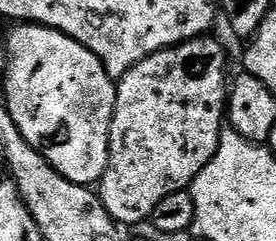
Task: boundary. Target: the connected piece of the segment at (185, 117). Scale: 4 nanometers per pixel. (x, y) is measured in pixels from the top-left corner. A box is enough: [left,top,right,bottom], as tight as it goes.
[96,37,228,225]

